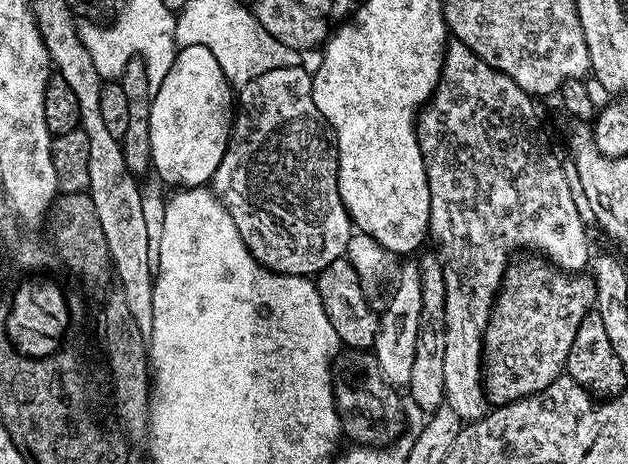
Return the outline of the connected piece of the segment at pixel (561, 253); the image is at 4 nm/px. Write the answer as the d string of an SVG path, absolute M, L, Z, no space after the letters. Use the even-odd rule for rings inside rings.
M451 39L446 46L446 57L442 59L442 73L438 79L438 85L441 86L442 90L435 90L433 96L438 99L436 104L427 103L425 107L417 113L416 116L416 127L418 129L418 141L422 143L422 157L424 158L424 166L426 167L426 177L428 178L428 194L430 195L430 236L432 240L435 240L438 243L438 248L436 247L436 255L439 260L442 262L442 269L444 270L444 286L446 287L446 297L444 298L444 322L446 323L446 333L444 334L444 390L446 391L446 399L444 401L445 407L451 408L457 416L464 422L473 422L476 420L481 420L483 416L486 415L488 411L488 401L486 398L486 389L484 387L484 377L482 374L482 346L484 343L484 337L486 335L486 327L490 321L490 311L494 309L494 298L498 295L499 288L502 287L502 279L506 273L506 269L510 267L512 263L513 254L517 248L535 248L535 253L541 254L545 259L549 260L555 268L561 268L562 271L568 272L571 274L578 274L583 271L582 268L591 263L592 260L592 251L590 252L590 240L586 237L586 224L582 221L582 212L578 209L578 204L580 205L579 197L576 195L575 185L572 183L571 177L568 175L566 177L566 172L562 169L562 164L558 161L558 156L556 153L550 149L550 140L546 137L546 132L542 129L542 120L538 117L538 112L534 109L535 101L532 99L529 92L520 90L520 86L516 86L516 82L512 82L512 78L508 78L508 74L504 74L500 70L496 70L492 66L488 66L488 62L484 62L476 54L472 54L472 50L468 50L468 46L464 46L464 42L459 40ZM430 144L458 144L458 148L430 148Z

